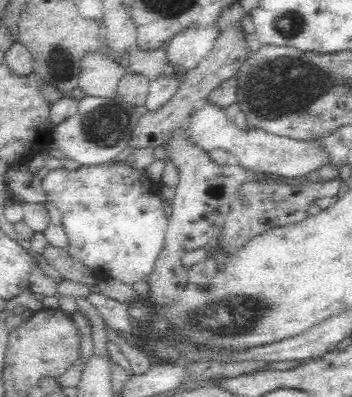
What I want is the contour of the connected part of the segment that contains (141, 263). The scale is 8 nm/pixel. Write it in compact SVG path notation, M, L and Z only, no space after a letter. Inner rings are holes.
M121 160L116 164L81 166L74 171L66 170L61 165L56 169L50 169L41 181L48 201L60 210L70 239L70 247L66 248L70 257L72 255L75 261L82 262L99 276L111 276L127 285L133 285L150 276L165 245L169 211L168 201L158 197L161 185L149 178L145 170L131 170Z

